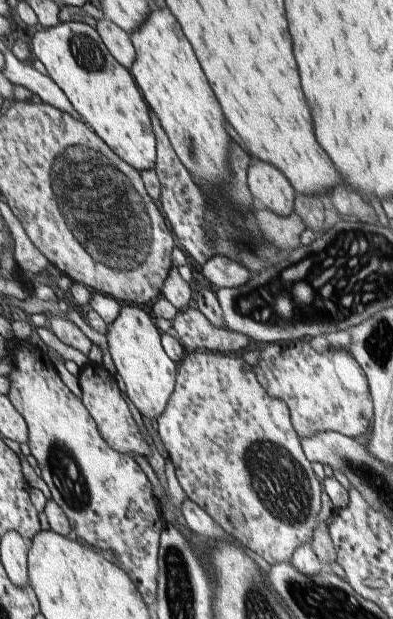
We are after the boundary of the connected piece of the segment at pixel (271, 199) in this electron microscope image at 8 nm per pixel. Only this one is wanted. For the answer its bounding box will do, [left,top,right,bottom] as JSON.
[247,158,297,216]

